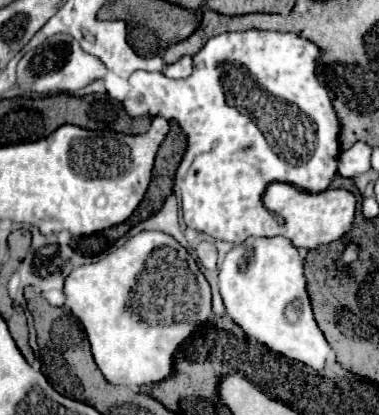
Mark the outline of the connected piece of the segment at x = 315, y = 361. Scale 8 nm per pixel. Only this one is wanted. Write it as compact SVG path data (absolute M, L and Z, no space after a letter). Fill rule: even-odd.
M285 236L247 238L227 252L219 268L219 292L227 314L269 350L321 370L331 348L313 316L303 274L303 258Z

